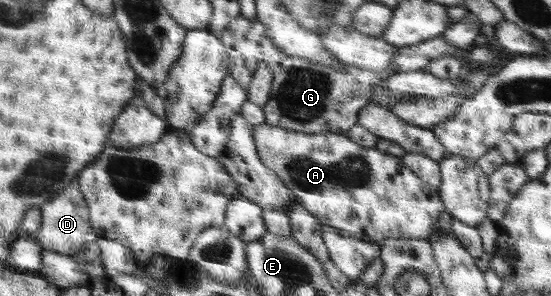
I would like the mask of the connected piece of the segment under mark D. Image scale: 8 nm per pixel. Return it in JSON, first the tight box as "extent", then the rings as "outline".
{"extent":[35,184,101,256],"outline":[[[76,184],[64,188],[58,196],[42,205],[40,211],[41,227],[35,238],[42,249],[73,256],[84,252],[90,244],[96,244],[101,239],[91,225],[91,209],[87,205],[87,199]]]}

